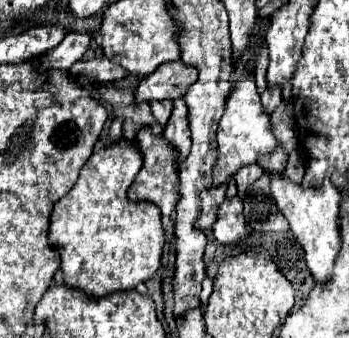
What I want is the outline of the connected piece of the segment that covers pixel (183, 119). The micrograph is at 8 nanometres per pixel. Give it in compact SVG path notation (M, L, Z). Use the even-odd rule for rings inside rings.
M175 98L173 100L173 114L163 130L163 136L179 150L179 158L183 160L185 154L189 154L189 120L187 120L187 104L183 98Z

